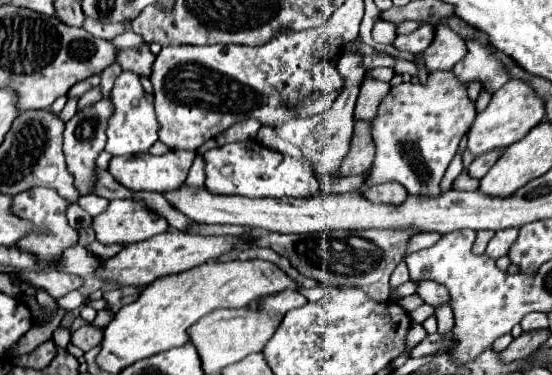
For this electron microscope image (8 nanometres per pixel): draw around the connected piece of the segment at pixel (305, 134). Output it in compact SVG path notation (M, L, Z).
M349 50L341 56L341 60L337 62L337 70L343 76L343 90L341 94L335 98L333 106L329 110L325 110L323 114L311 116L311 118L295 118L289 120L287 124L283 124L281 128L277 128L279 136L291 144L295 144L297 148L301 148L303 156L313 164L315 172L325 176L337 176L337 170L341 166L341 160L345 158L347 150L349 150L349 142L353 136L353 110L355 110L355 100L359 94L359 86L361 80L365 76L365 68L363 68L363 54L357 50Z

